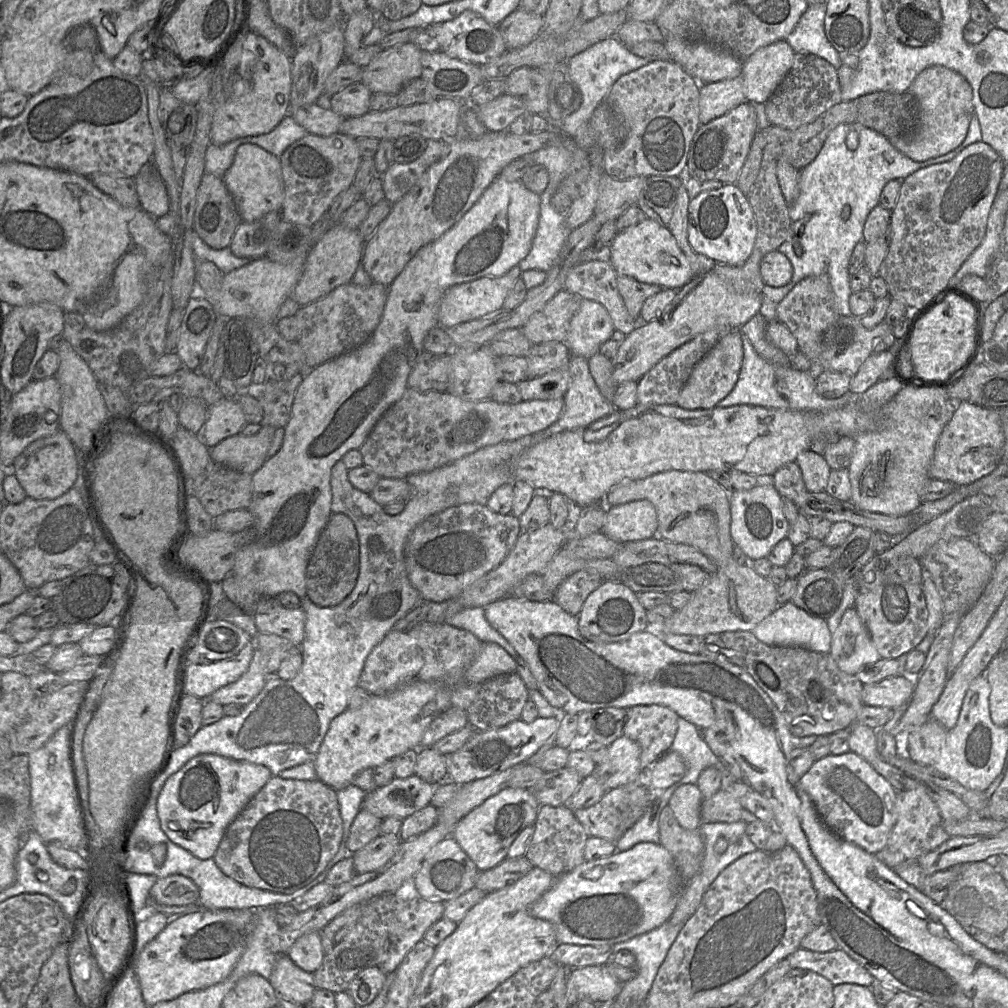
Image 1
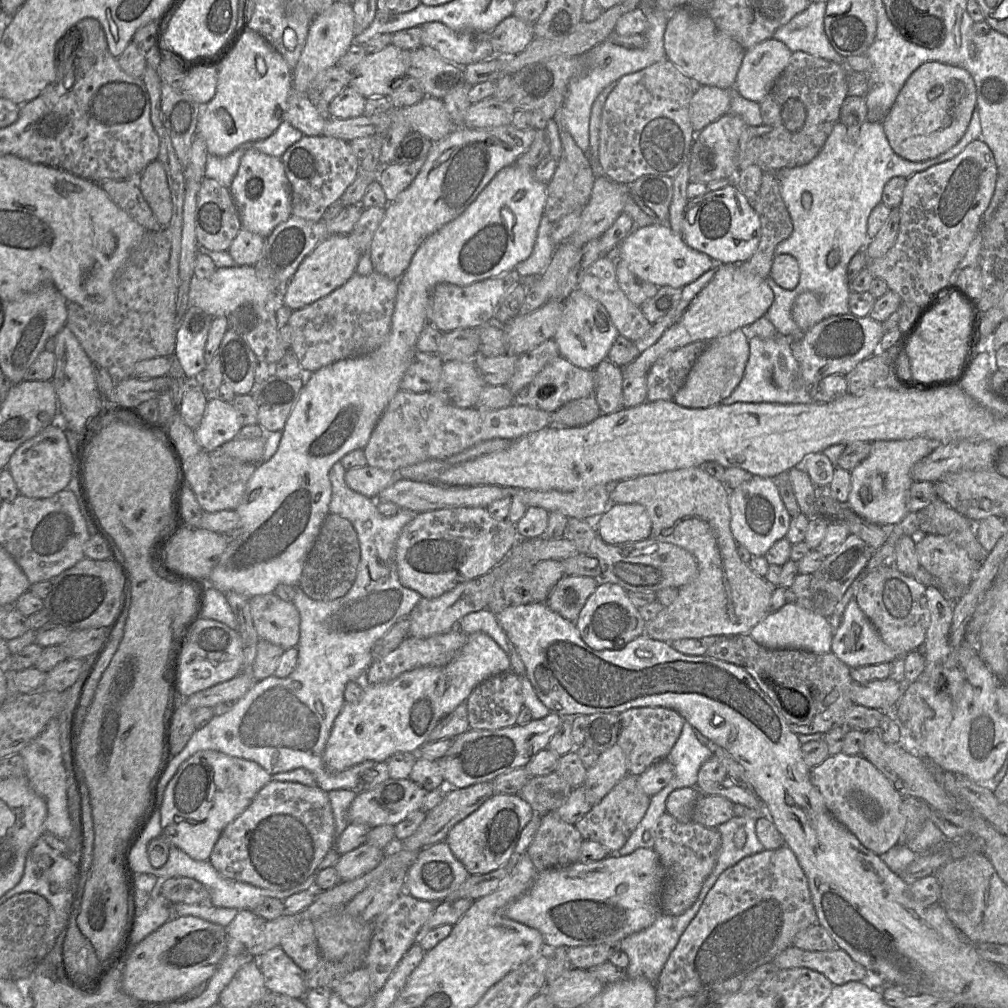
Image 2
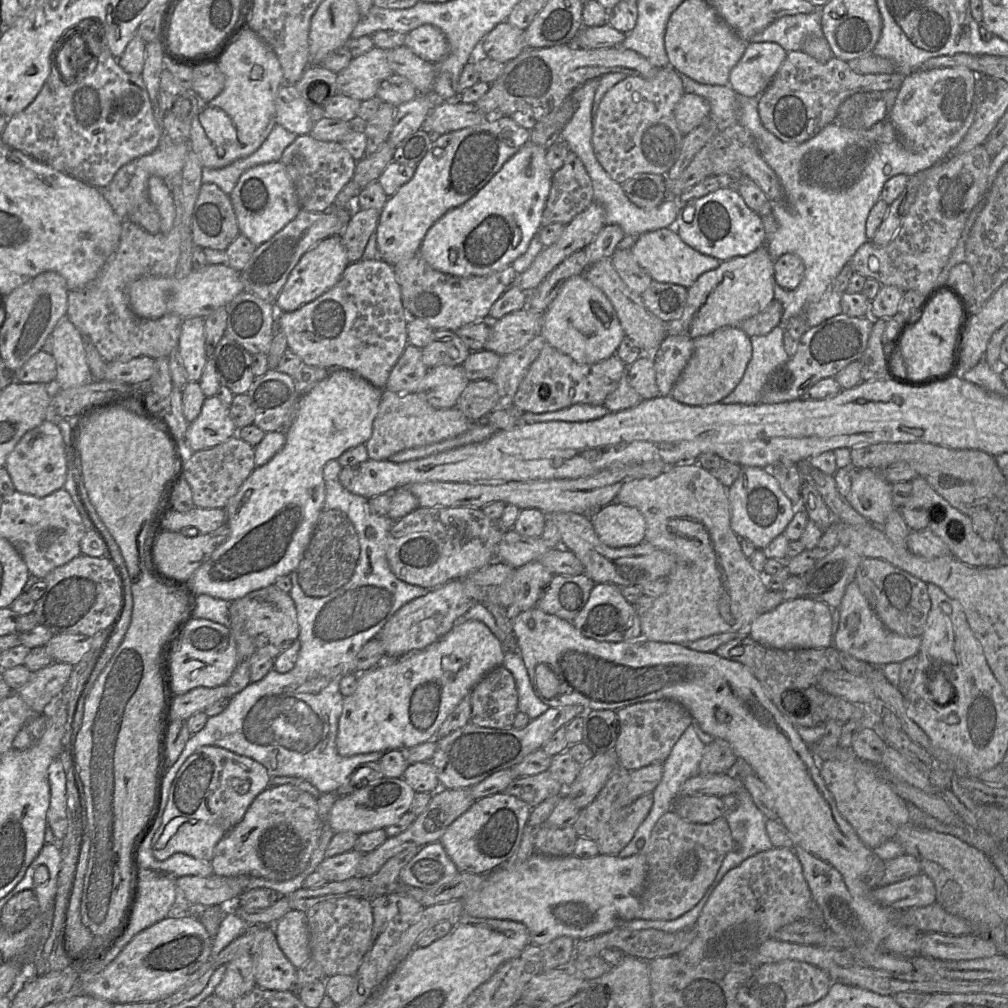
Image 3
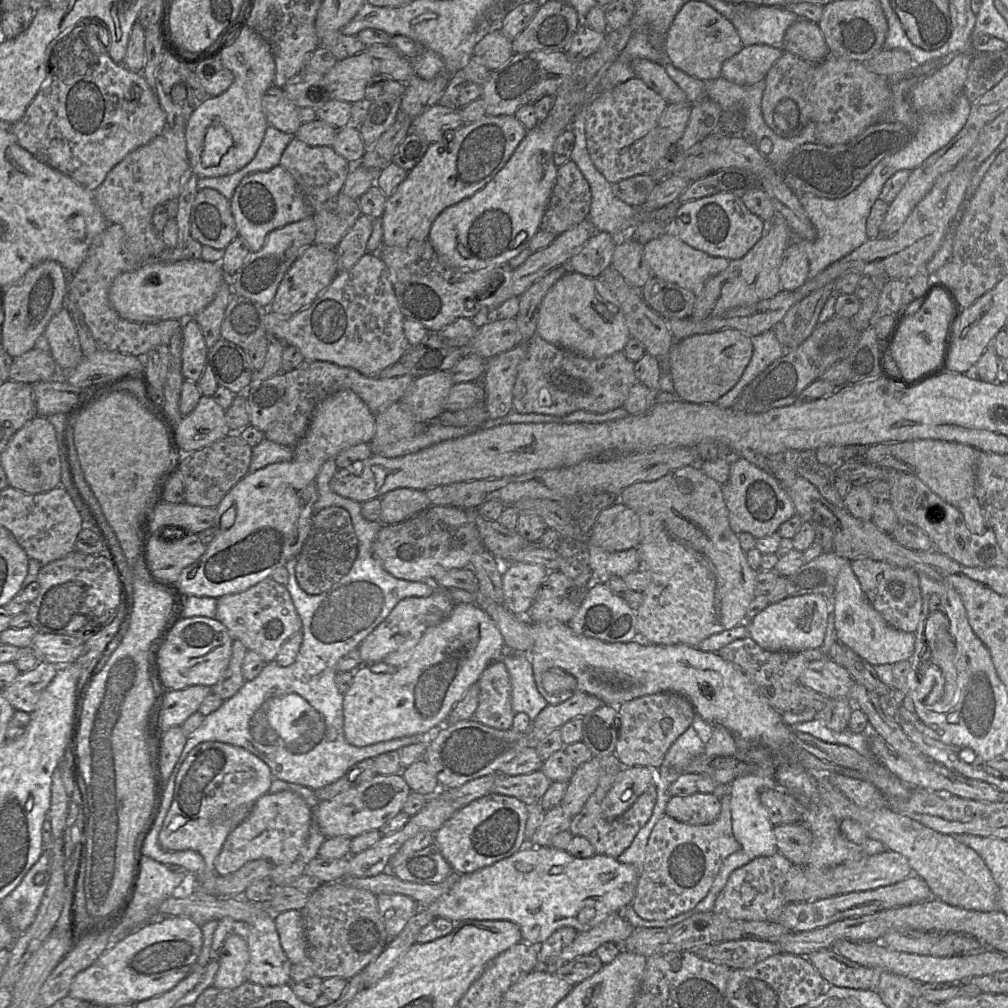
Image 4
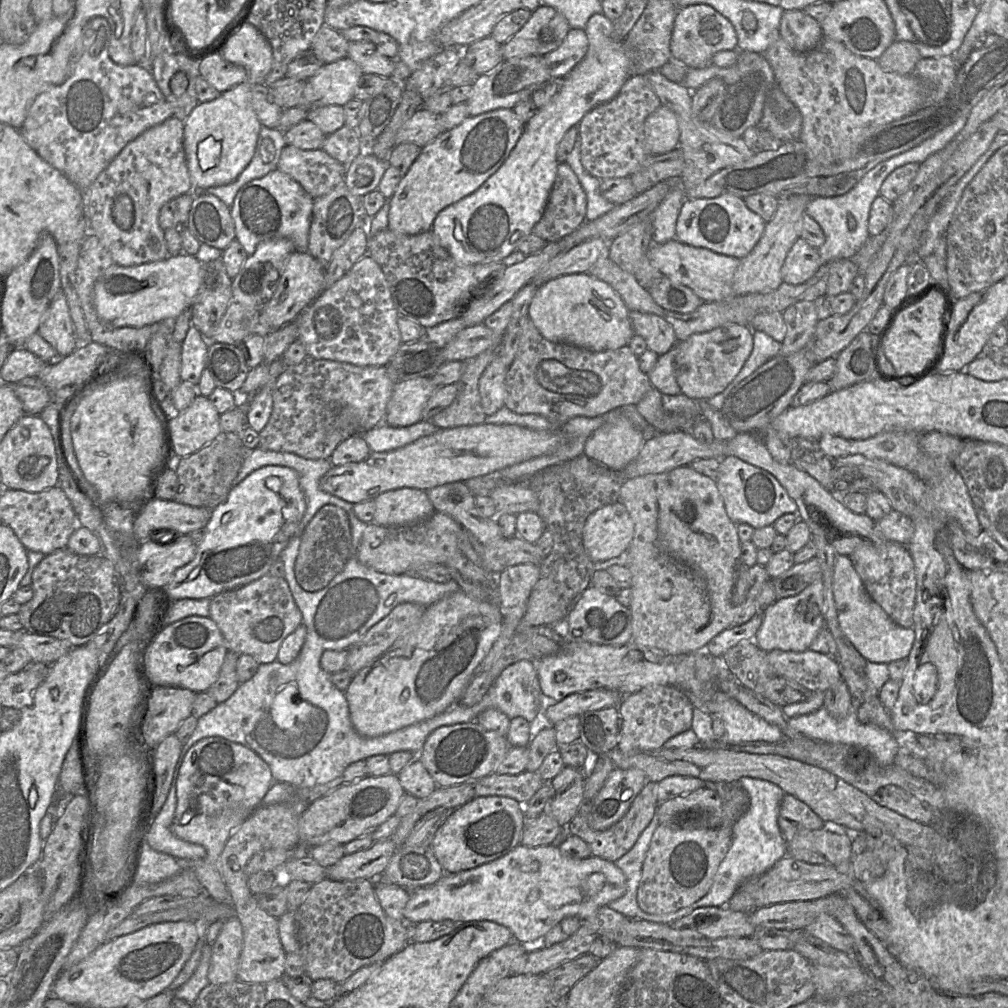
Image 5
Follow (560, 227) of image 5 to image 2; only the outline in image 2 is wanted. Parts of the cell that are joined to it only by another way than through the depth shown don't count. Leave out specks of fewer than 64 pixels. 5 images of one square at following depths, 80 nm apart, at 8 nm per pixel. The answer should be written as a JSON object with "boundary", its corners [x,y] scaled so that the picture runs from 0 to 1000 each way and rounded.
{"boundary":[[[558,103],[553,108],[548,119],[553,124],[555,137],[558,142],[558,154],[547,180],[543,183],[543,196],[540,214],[548,221],[569,209],[576,208],[583,200],[590,179],[583,155],[572,145],[565,132],[561,128],[558,120]]]}

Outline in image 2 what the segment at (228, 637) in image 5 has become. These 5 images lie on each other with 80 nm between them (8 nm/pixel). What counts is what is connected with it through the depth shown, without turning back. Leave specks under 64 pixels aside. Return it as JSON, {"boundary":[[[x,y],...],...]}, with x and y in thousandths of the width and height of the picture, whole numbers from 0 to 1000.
{"boundary":[[[266,588],[248,592],[247,598],[257,634],[277,640],[283,646],[295,642],[298,632],[298,609],[291,597],[282,596],[272,588]]]}

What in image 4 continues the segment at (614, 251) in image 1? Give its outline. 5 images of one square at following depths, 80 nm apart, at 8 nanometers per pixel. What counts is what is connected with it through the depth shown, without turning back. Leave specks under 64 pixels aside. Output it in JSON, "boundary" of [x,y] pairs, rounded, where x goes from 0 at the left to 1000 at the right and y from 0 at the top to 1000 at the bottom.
{"boundary":[[[667,229],[641,240],[638,250],[640,259],[648,274],[684,287],[689,294],[690,291],[695,290],[699,280],[704,275],[717,270],[724,261],[722,257],[707,255],[687,246],[676,239]]]}

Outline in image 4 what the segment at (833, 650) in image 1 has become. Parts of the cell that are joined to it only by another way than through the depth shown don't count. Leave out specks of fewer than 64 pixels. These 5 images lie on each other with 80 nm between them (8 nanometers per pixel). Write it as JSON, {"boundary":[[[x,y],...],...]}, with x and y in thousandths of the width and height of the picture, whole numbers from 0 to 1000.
{"boundary":[[[844,558],[833,564],[824,595],[828,612],[829,636],[844,644],[865,661],[886,660],[904,653],[908,644],[908,628],[890,625],[880,619],[856,588]]]}

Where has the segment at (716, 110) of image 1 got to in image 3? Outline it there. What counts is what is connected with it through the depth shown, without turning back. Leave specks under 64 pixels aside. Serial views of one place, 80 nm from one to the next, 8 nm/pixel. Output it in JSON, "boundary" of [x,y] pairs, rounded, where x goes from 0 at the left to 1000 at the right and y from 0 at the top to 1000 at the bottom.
{"boundary":[[[680,92],[669,108],[669,115],[673,128],[680,134],[704,116],[704,105],[698,97]]]}

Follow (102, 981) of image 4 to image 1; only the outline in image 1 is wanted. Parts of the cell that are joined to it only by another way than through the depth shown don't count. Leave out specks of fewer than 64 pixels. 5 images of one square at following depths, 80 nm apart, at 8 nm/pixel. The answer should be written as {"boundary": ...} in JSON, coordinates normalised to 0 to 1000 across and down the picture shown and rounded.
{"boundary":[[[247,902],[201,903],[167,916],[139,946],[133,946],[128,953],[129,958],[134,960],[144,996],[152,998],[157,994],[174,991],[185,984],[203,981],[222,973],[244,941],[251,910],[251,903]]]}

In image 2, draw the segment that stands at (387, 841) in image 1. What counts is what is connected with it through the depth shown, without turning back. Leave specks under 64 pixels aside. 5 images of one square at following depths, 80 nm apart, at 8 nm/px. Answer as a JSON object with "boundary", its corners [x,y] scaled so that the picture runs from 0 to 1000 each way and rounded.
{"boundary":[[[361,836],[355,841],[338,847],[331,860],[338,875],[350,873],[371,862],[381,851],[380,842]]]}

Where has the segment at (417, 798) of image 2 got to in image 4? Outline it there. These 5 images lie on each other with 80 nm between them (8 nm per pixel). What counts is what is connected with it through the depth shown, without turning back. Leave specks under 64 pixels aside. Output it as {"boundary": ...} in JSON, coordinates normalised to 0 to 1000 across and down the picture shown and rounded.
{"boundary":[[[373,769],[368,774],[341,785],[328,793],[316,795],[311,802],[311,812],[323,831],[351,831],[362,825],[376,823],[400,804],[408,784],[399,769]]]}

